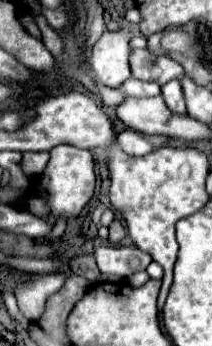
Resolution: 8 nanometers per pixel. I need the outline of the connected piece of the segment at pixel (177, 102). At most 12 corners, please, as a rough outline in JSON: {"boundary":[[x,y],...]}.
{"boundary":[[177,79],[161,87],[167,107],[185,115],[181,83]]}

